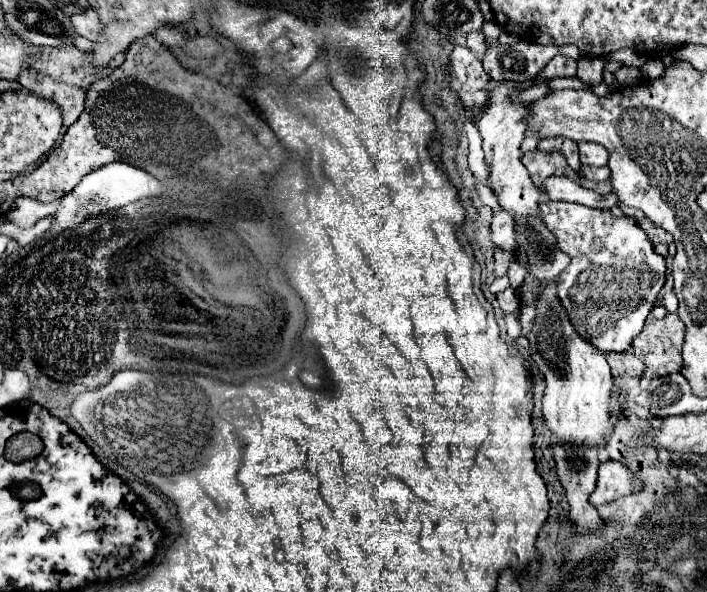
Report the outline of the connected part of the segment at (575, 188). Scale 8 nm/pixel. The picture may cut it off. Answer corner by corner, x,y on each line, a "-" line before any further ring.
545,178
545,194
549,200
575,202
589,208
613,208
617,204
615,193
599,194
569,178

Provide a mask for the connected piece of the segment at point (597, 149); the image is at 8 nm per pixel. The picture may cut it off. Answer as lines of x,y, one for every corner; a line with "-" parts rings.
581,142
579,152
581,152
583,164
589,164
589,166
607,166
609,164
609,152
601,144

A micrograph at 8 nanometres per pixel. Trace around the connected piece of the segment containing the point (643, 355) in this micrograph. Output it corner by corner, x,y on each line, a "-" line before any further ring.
667,314
663,320
647,320
645,328
633,338
633,354
643,360
645,372
641,376
643,388
657,376
681,374
681,346
685,325
677,314

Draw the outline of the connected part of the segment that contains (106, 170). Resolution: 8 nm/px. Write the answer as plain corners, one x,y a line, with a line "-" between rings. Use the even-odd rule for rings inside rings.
113,162
113,164
101,166
93,174
87,174
69,194
65,194
61,198
61,208
53,216
55,216
61,230
63,228
73,228
83,220
105,214
105,212
109,212
113,208
125,206
125,204
141,200
141,198
157,196
159,186
163,186
163,188
181,188
181,182
171,182
171,186
159,184
151,174
147,174
147,172
139,170
139,168
133,168
133,166
127,166
127,164
121,164
121,162

